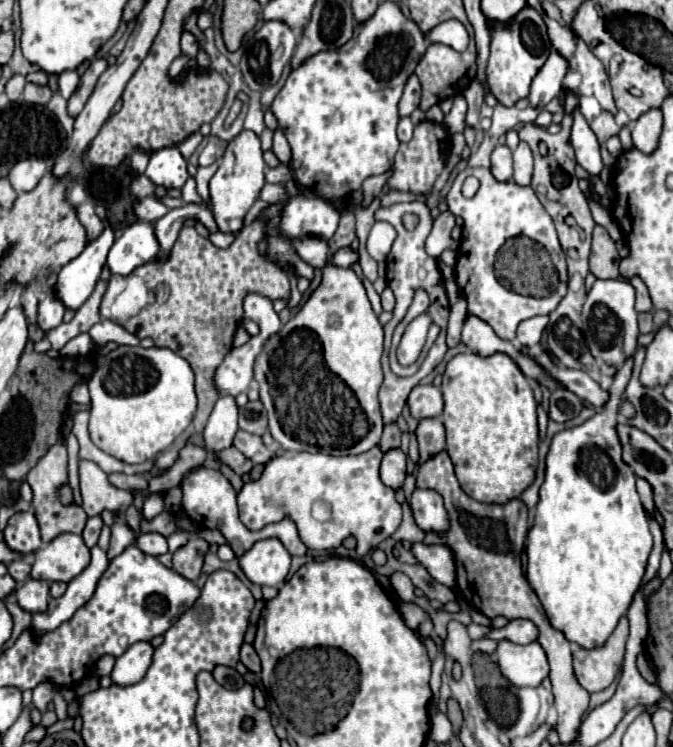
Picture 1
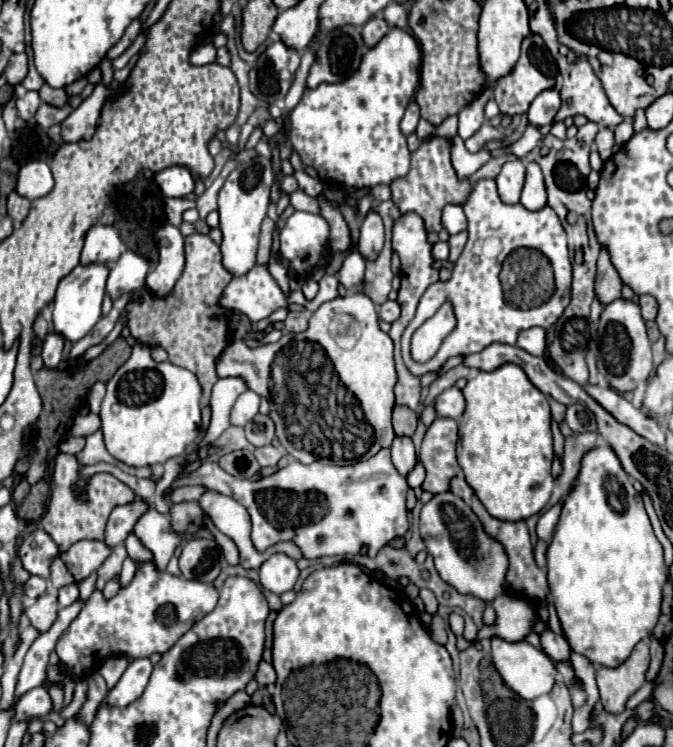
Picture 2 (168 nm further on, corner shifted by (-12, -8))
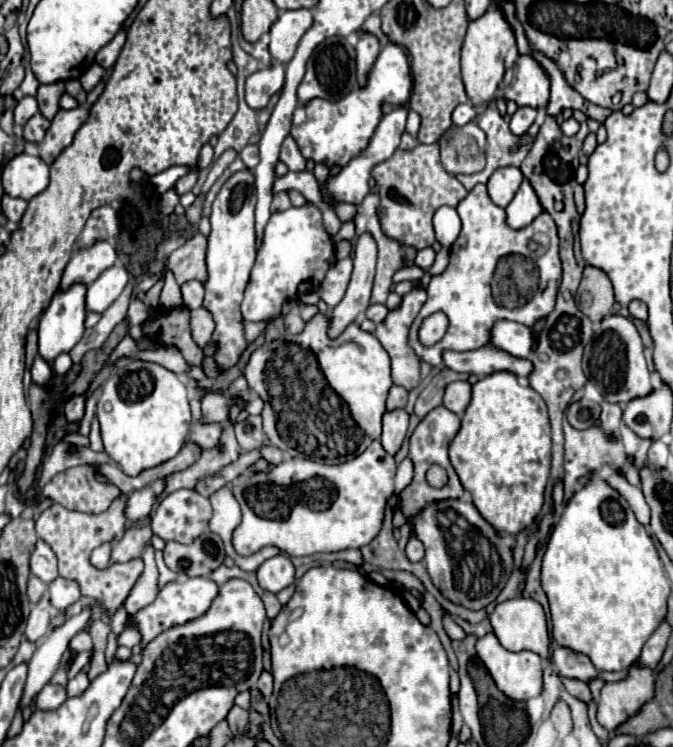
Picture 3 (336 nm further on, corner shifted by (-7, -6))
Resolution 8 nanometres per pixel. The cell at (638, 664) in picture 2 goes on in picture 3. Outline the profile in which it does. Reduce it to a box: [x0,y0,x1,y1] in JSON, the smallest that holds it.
[597,662,653,730]

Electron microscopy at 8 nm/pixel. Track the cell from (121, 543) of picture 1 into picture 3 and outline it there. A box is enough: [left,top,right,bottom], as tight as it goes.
[19,606,93,710]

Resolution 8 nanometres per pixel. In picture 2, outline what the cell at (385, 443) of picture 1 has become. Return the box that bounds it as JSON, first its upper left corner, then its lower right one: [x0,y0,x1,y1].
[392,404,418,436]

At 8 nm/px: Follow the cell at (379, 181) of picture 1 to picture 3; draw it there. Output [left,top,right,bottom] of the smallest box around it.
[331,232,377,338]

